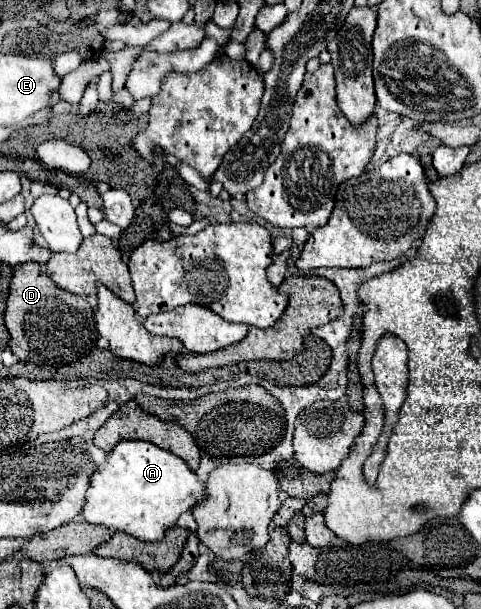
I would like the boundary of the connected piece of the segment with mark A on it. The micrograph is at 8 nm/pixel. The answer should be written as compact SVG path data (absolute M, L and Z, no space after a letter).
M120 441L114 447L114 451L108 453L108 465L98 467L96 475L92 475L92 487L88 489L88 499L82 517L88 523L98 523L114 531L124 531L142 541L162 541L166 531L176 525L178 517L204 499L206 499L204 483L178 455L168 453L148 441Z

